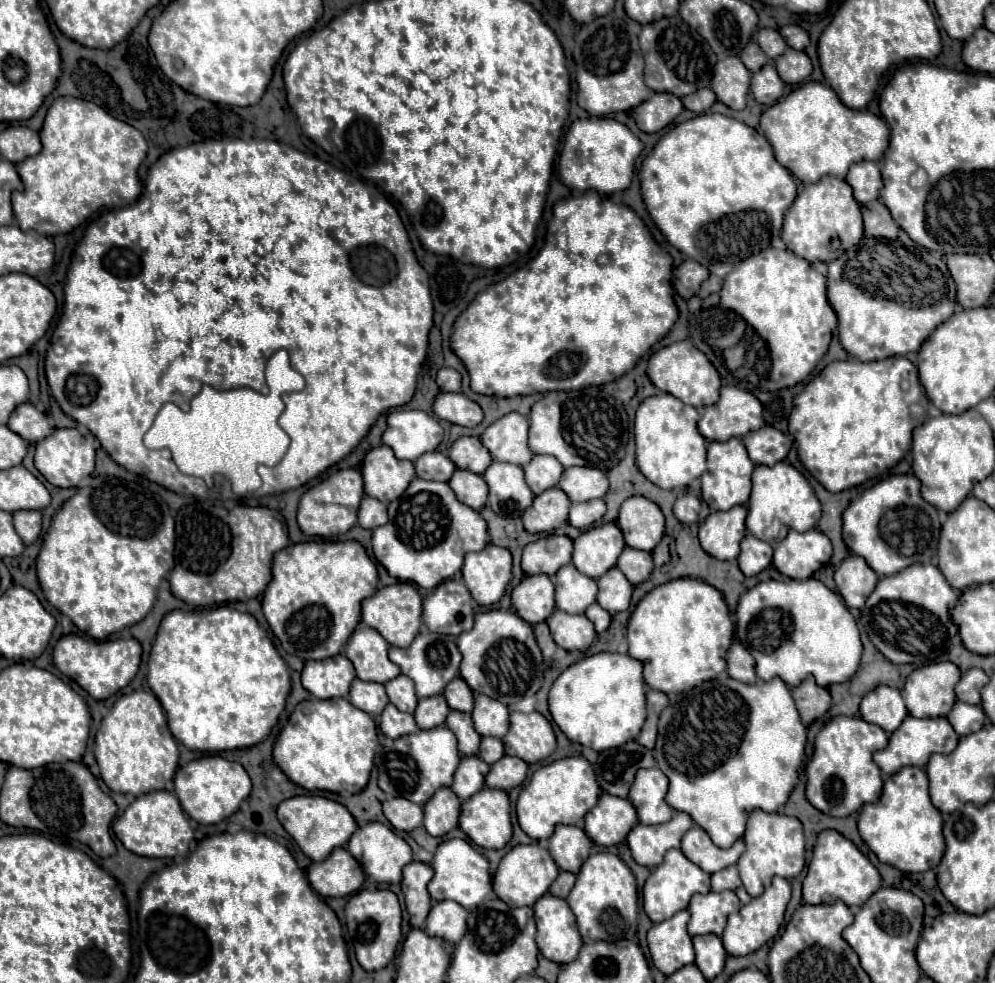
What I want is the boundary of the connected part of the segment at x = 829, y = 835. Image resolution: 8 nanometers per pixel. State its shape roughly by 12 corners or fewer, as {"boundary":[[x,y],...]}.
{"boundary":[[824,830],[802,884],[806,904],[862,906],[882,886],[874,864]]}

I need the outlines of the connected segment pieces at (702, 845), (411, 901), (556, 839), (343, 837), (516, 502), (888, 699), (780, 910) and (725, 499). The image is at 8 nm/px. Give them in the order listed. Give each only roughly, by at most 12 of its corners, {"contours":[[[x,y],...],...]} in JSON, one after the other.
{"contours":[[[692,826],[680,846],[682,854],[714,874],[738,862],[744,842],[714,846],[710,836]],[[404,866],[402,892],[412,928],[424,928],[430,912],[432,868]],[[560,826],[550,854],[560,870],[576,874],[592,840],[578,826]],[[294,796],[278,820],[314,862],[346,846],[356,820],[322,796]],[[492,462],[482,474],[486,506],[522,516],[534,496],[516,464]],[[896,688],[862,698],[860,716],[892,734],[908,716]],[[776,876],[762,896],[728,916],[722,944],[748,956],[778,934],[790,882]],[[738,438],[708,442],[702,498],[744,506],[754,464]]]}

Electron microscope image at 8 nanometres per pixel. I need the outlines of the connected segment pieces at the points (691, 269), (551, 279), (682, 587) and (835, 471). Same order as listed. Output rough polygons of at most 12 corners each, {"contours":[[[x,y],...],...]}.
{"contours":[[[686,258],[674,272],[674,290],[688,300],[710,274]],[[598,192],[456,318],[470,388],[608,384],[670,332],[672,256]],[[678,578],[628,622],[644,682],[686,692],[726,670],[722,594]],[[904,356],[832,362],[794,398],[806,470],[842,492],[896,466],[926,408]]]}

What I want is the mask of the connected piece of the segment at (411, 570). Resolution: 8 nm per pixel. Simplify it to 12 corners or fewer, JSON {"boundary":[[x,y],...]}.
{"boundary":[[414,478],[372,552],[432,590],[488,544],[446,482]]}

